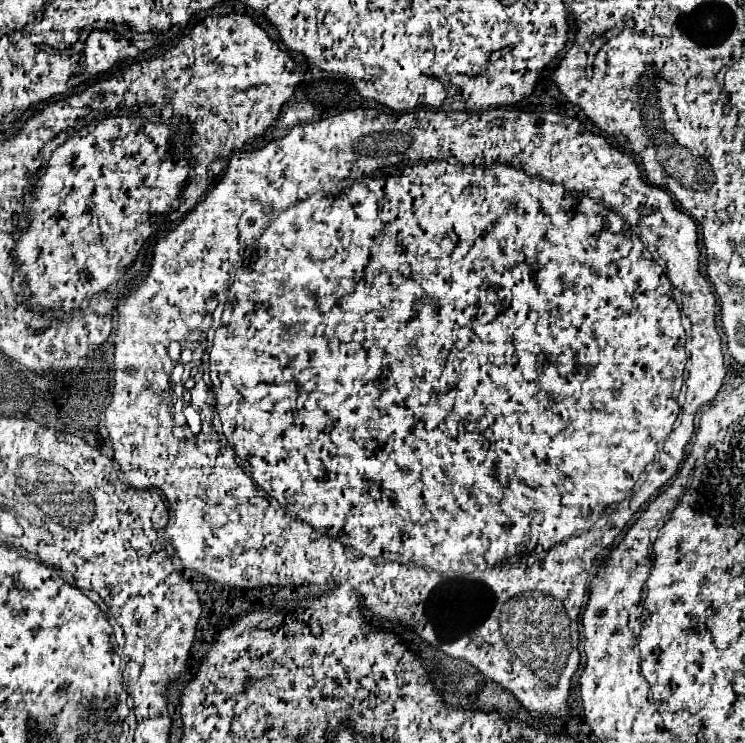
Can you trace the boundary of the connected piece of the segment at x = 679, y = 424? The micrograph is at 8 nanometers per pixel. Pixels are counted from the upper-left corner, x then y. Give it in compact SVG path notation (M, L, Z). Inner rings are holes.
M352 109L352 111L344 111L344 113L338 113L338 115L336 115L336 117L328 117L328 119L322 119L322 121L314 121L314 123L308 123L308 125L306 125L306 123L302 123L302 125L296 125L296 127L294 127L294 129L292 129L292 131L290 131L290 133L288 133L288 135L286 135L286 137L282 137L282 138L281 138L281 139L275 139L275 140L273 140L273 141L270 141L270 143L268 143L268 145L266 145L266 147L262 147L262 149L258 149L258 151L252 151L252 153L236 153L236 155L232 155L232 159L230 159L230 165L228 165L228 169L226 169L226 173L224 173L224 177L222 177L222 179L220 179L220 183L218 183L218 185L216 185L216 187L214 187L214 189L212 189L212 191L210 191L210 193L208 193L208 195L206 195L206 201L200 201L200 203L198 203L198 205L196 205L196 207L194 207L194 211L192 211L192 213L190 213L190 215L188 215L188 217L186 217L186 219L184 219L184 221L182 221L182 223L180 223L180 225L178 225L178 227L176 227L176 229L174 229L174 231L172 231L172 233L168 233L168 235L166 235L166 237L162 237L162 239L160 239L160 241L158 241L158 243L156 243L156 247L154 247L154 259L152 259L152 267L150 267L150 273L148 273L148 279L146 279L146 281L144 281L144 283L142 283L142 285L140 285L140 287L138 287L138 289L136 289L136 291L132 291L132 293L130 293L130 295L128 295L128 297L126 297L126 299L122 299L122 301L120 301L120 305L118 305L118 327L116 327L116 333L114 333L114 361L112 361L112 365L114 365L114 369L116 369L116 371L118 371L118 375L120 375L120 379L118 379L118 375L116 375L116 371L114 371L114 375L110 375L110 377L108 377L108 381L106 381L106 385L104 385L104 383L102 383L102 397L110 397L110 399L108 399L108 401L110 401L110 403L108 403L108 405L106 405L106 409L104 409L104 421L106 421L106 429L108 429L108 435L110 435L110 439L112 439L112 447L113 447L113 462L114 462L114 464L115 464L115 465L116 465L116 466L117 466L117 467L119 467L119 469L120 469L120 471L121 471L121 476L122 476L122 480L123 480L123 482L124 482L124 483L126 483L126 484L128 484L128 485L132 485L132 487L134 487L134 489L141 489L141 490L149 490L149 491L156 491L156 493L158 493L158 495L160 495L160 497L162 497L162 499L164 499L164 503L166 503L166 507L168 507L168 523L166 523L166 526L168 526L168 527L166 527L166 529L164 529L164 535L165 535L165 530L166 530L166 535L168 535L168 537L170 537L170 541L172 541L172 543L171 543L171 542L170 542L170 541L168 541L168 540L166 540L166 539L165 539L165 537L164 537L164 539L162 539L162 541L163 541L163 542L162 542L162 550L165 550L165 551L166 551L166 553L167 553L167 555L168 555L168 557L170 557L170 559L171 559L171 561L172 561L172 558L173 558L173 556L174 556L174 555L175 555L175 549L174 549L174 547L176 547L176 553L178 553L178 555L180 555L180 559L182 559L182 561L184 561L184 565L186 565L186 567L188 567L188 569L194 569L194 571L198 571L198 573L202 573L202 575L206 575L206 577L212 577L212 581L216 581L216 583L222 583L222 585L234 585L234 587L266 587L266 585L290 585L290 587L308 587L308 589L310 589L310 593L312 593L312 595L324 595L324 593L330 593L330 591L334 591L334 589L338 589L338 587L342 587L342 585L344 585L344 583L346 583L346 581L350 581L350 585L352 585L352 589L354 589L354 591L358 591L358 593L360 593L360 595L362 595L362 597L366 597L366 607L368 607L368 611L372 611L372 613L374 613L374 615L378 615L378 617L382 617L382 619L388 619L388 621L396 621L396 623L400 623L400 625L404 625L404 627L408 627L408 629L410 629L410 631L414 631L414 633L416 633L416 635L420 635L420 637L422 637L422 639L424 639L424 641L428 641L428 643L430 643L430 645L432 645L432 647L436 647L436 649L442 649L442 651L444 651L444 653L446 653L446 655L450 655L450 657L458 657L458 659L464 659L464 661L468 661L468 663L472 663L472 665L474 665L474 667L476 667L476 669L478 669L478 671L480 671L480 673L484 673L484 675L486 675L486 677L490 677L490 679L492 679L492 681L496 681L496 683L500 683L500 685L502 685L502 687L504 687L504 689L508 689L508 691L510 691L510 693L514 693L514 697L516 697L516 699L518 699L518 701L520 701L520 703L522 703L522 707L526 707L526 711L530 711L530 715L534 715L534 717L536 717L536 719L540 719L540 721L546 721L546 719L552 719L552 717L558 717L558 719L568 719L568 717L570 717L570 705L568 705L568 693L570 693L570 679L572 679L572 675L574 675L574 673L576 673L576 671L578 671L578 667L580 667L580 651L578 651L578 637L580 637L580 633L578 633L578 615L580 615L580 611L582 611L582 603L586 603L586 597L588 597L588 589L590 589L590 581L592 581L592 573L594 573L594 561L596 561L596 559L598 559L598 557L600 557L600 553L602 553L602 551L604 551L604 549L606 549L606 547L610 547L610 545L612 545L612 543L614 543L614 541L616 541L616 537L618 537L618 533L620 533L620 531L622 531L622 529L624 529L624 527L626 527L626 525L628 525L628 521L630 521L630 519L632 519L632 517L634 517L634 513L636 513L636 511L640 511L640 509L642 509L642 503L648 503L648 501L650 501L650 499L652 499L652 495L654 495L654 493L658 493L658 491L660 491L660 487L664 487L664 485L666 485L666 481L668 481L668 479L670 479L670 477L672 477L672 475L675 475L675 473L676 473L676 469L678 469L678 463L680 463L680 461L682 461L682 457L684 457L684 447L686 447L686 446L687 446L687 445L688 445L688 443L690 443L690 437L692 437L692 433L694 433L694 417L696 417L696 411L698 411L698 409L700 409L700 407L702 407L702 405L704 405L704 403L710 403L710 401L712 401L712 399L714 399L714 397L716 397L716 393L718 393L718 389L720 389L720 385L722 385L722 381L724 381L724 375L726 375L726 369L724 369L724 353L722 353L722 339L720 339L720 333L718 333L718 329L716 329L716 297L714 297L714 293L712 293L712 289L710 289L710 283L708 283L708 281L706 281L706 279L704 279L704 275L700 275L700 269L698 269L698 255L700 255L700 249L698 249L698 233L696 233L696 223L694 223L694 219L692 219L692 217L688 217L688 215L686 215L686 213L682 213L682 211L678 211L678 209L676 209L676 205L674 205L674 203L672 203L672 199L670 199L670 195L668 195L668 193L666 193L666 191L664 191L664 189L660 189L660 187L654 187L654 185L648 185L648 183L646 183L646 181L644 181L644 179L642 179L642 175L640 175L640 171L638 171L638 167L636 167L636 163L634 163L634 159L632 159L632 157L630 157L630 155L626 155L626 153L620 153L620 151L618 151L618 149L614 149L614 147L610 147L610 145L608 145L608 143L606 143L606 141L604 141L604 139L602 139L602 137L600 137L600 135L594 135L594 133L592 133L592 132L590 132L590 131L586 131L586 128L585 128L585 127L584 127L584 126L583 126L583 125L582 125L582 123L580 123L580 121L578 121L578 120L577 120L577 119L575 119L575 118L570 118L570 117L564 117L564 115L556 115L556 113L553 113L553 112L546 112L546 111L520 111L520 109L488 109L488 111L478 111L478 113L468 113L468 111L450 111L450 113L444 113L444 111L432 111L432 109L420 109L420 111L412 111L412 113L384 113L384 111L380 111L380 109ZM566 191L570 191L570 193L576 193L576 195L590 195L590 197L592 197L592 199L590 199L590 197L572 197L572 195L568 195L568 193L566 193ZM221 317L222 317L222 325L220 325L220 327L218 327L218 329L216 329L216 333L214 333L214 341L212 341L212 349L210 349L210 377L212 377L212 383L214 383L214 391L216 391L216 409L215 409L215 404L213 404L213 403L212 403L212 402L210 402L210 401L211 401L211 398L212 398L212 394L211 394L211 389L210 389L210 388L211 388L211 383L210 383L210 379L209 379L209 364L206 364L206 363L204 363L204 362L203 362L203 361L202 361L202 360L201 360L201 359L200 359L200 358L199 358L199 361L198 361L198 362L194 362L194 364L193 364L193 363L192 363L192 365L193 365L193 367L192 367L192 369L191 369L191 377L192 377L192 378L193 378L193 379L194 379L194 381L195 381L195 385L194 385L194 387L193 387L193 388L192 388L192 389L191 389L191 390L185 390L185 391L184 391L184 394L183 394L183 399L182 399L182 405L170 405L170 389L172 389L172 385L170 385L170 375L168 375L168 373L166 373L166 371L164 371L164 369L166 369L166 365L168 365L168 369L170 369L170 371L174 371L174 365L176 365L176 363L174 363L174 361L172 361L172 359L170 359L170 355L168 355L168 347L170 347L170 343L172 343L172 341L178 341L178 343L180 343L180 347L182 347L182 349L184 349L184 347L192 347L192 345L194 345L194 341L203 341L203 344L204 344L204 346L205 346L205 347L206 347L206 344L205 344L205 343L207 343L207 340L206 340L206 335L207 335L207 333L208 333L208 331L209 331L209 329L210 329L210 327L212 327L212 325L213 325L213 323L214 323L214 322L215 322L215 320L221 320ZM270 495L272 495L272 497L274 497L274 499L276 499L276 501L278 501L278 503L280 503L280 505L286 505L286 507L288 507L288 509L290 509L290 511L292 511L292 513L296 513L296 515L290 515L290 511L286 511L286 507L280 507L280 505L278 505L278 503L276 503L276 501L274 501L274 499L270 499ZM502 507L518 507L518 511L502 511ZM502 515L510 515L510 523L502 523ZM314 529L320 529L320 531L326 531L326 533L328 533L328 535L330 535L330 537L338 537L338 539L342 539L342 541L344 541L344 543L338 543L338 539L330 539L330 537L326 537L326 535L322 535L322 533L320 533L320 531L314 531ZM486 567L494 567L494 568L493 568L493 569L492 569L492 571L491 571L491 572L490 572L490 574L489 574L489 575L488 575L488 576L487 576L487 577L486 577L486 579L485 579L485 581L482 581L482 579L474 579L474 575L460 575L460 573L472 573L472 571L474 571L474 569L486 569Z

